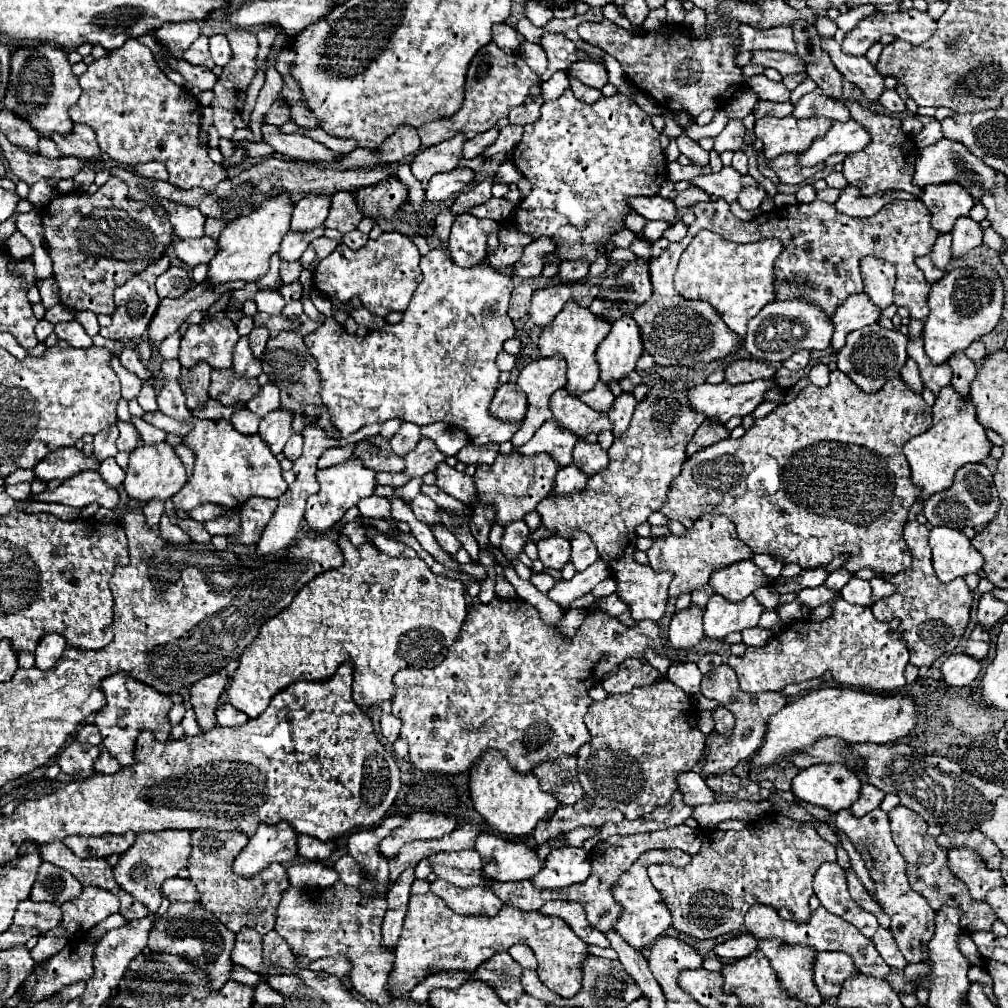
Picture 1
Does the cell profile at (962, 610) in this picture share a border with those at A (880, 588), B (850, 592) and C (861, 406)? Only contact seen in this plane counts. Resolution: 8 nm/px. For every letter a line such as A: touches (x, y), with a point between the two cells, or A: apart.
A: touches (887, 581)
B: touches (861, 579)
C: touches (898, 571)

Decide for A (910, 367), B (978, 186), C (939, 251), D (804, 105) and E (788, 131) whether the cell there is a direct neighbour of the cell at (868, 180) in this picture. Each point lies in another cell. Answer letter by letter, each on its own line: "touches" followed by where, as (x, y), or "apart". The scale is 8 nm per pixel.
A: apart
B: touches (913, 173)
C: apart
D: touches (844, 105)
E: apart

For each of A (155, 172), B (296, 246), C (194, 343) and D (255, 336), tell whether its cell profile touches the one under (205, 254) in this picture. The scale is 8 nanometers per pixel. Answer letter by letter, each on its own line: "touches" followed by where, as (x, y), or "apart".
A: apart
B: apart
C: apart
D: apart

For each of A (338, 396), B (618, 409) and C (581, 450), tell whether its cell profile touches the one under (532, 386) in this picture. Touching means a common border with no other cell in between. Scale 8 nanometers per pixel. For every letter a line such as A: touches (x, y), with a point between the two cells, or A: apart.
A: touches (516, 431)
B: apart
C: apart

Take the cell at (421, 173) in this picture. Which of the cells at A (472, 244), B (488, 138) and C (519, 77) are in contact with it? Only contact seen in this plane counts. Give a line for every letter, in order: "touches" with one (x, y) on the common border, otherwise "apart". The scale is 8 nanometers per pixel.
A: apart
B: touches (461, 149)
C: touches (445, 139)

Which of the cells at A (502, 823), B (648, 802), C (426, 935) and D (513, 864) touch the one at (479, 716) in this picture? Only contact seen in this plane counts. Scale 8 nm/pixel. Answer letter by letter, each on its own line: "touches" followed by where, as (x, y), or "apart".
A: touches (505, 757)
B: touches (587, 728)
C: apart
D: apart

